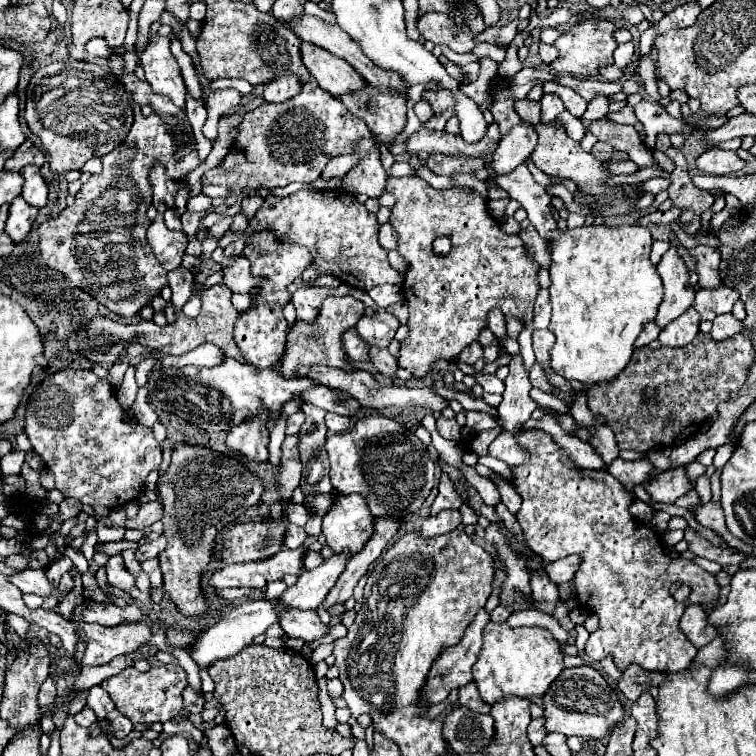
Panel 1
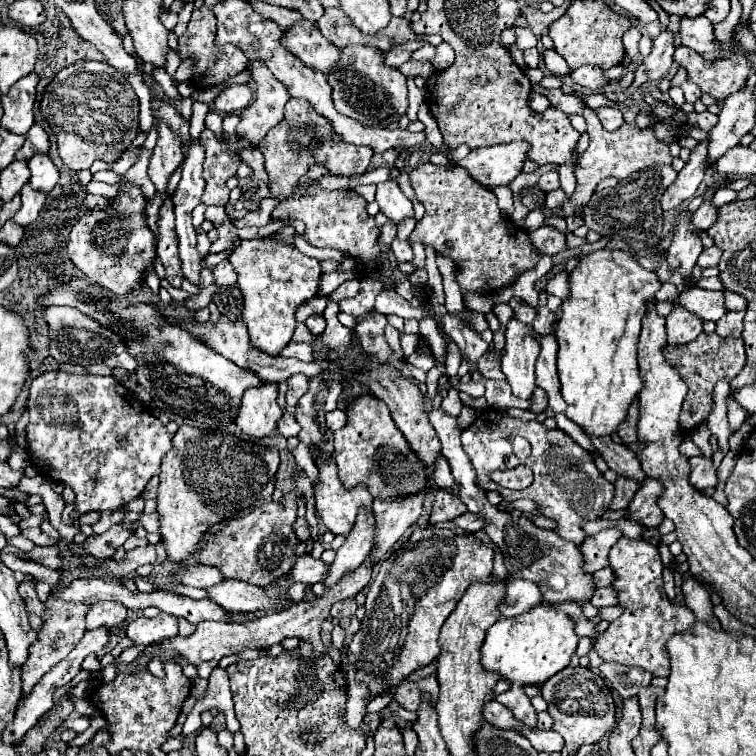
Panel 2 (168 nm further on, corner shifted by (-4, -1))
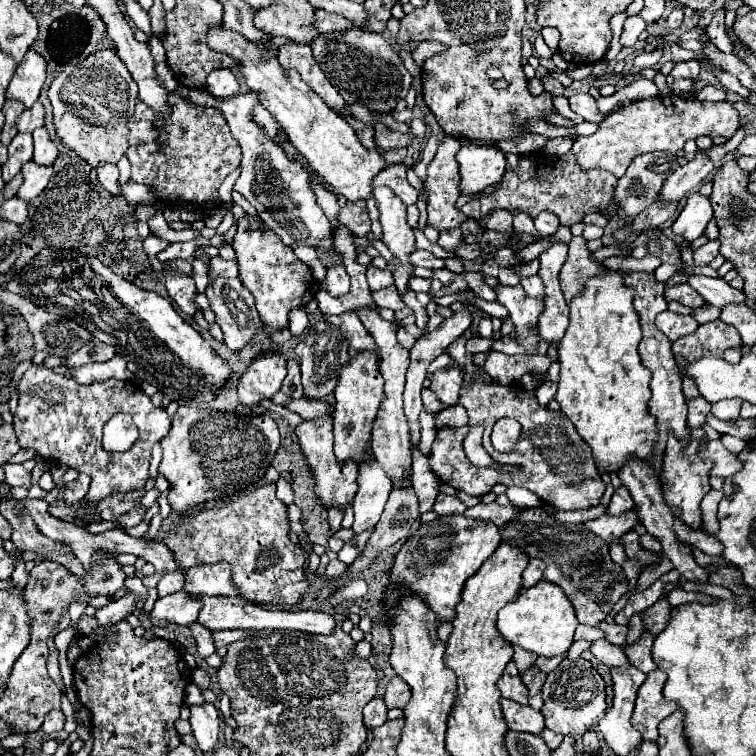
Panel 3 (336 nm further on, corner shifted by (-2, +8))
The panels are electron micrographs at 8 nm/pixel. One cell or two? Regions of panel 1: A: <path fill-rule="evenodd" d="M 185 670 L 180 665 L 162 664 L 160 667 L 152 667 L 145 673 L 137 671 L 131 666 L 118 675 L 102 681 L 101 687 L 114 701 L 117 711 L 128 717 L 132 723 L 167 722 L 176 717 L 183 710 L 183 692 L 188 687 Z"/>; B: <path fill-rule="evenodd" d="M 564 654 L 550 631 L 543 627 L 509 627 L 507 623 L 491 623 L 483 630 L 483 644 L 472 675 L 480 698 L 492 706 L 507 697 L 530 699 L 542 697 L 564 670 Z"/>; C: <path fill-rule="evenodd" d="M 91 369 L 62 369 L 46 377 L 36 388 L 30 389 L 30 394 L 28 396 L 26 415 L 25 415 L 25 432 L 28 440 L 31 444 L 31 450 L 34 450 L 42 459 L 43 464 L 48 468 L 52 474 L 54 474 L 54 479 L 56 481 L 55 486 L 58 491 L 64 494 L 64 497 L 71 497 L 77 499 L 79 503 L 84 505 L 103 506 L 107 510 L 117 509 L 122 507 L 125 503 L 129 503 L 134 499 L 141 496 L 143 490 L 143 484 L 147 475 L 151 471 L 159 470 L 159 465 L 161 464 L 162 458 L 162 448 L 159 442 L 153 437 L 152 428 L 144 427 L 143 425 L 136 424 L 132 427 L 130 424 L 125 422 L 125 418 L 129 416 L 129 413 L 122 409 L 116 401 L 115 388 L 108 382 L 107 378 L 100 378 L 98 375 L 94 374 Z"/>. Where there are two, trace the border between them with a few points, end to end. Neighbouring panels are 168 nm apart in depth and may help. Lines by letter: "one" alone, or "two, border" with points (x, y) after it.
A: one
B: one
C: one

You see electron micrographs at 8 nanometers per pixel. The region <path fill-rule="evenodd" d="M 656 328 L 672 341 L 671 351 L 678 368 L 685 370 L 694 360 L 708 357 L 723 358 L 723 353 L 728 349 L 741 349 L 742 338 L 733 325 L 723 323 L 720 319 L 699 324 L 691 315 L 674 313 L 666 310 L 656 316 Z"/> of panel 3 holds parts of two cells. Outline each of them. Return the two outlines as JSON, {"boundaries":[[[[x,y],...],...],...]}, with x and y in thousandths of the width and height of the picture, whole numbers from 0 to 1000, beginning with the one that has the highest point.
{"boundaries":[[[[881,410],[868,418],[866,430],[874,440],[878,440],[886,451],[892,452],[921,438],[925,426],[919,425],[914,417]]],[[[952,422],[925,429],[921,438],[892,451],[888,458],[897,487],[906,489],[918,476],[937,472],[956,474],[963,462],[980,462],[981,447],[970,430]]]]}

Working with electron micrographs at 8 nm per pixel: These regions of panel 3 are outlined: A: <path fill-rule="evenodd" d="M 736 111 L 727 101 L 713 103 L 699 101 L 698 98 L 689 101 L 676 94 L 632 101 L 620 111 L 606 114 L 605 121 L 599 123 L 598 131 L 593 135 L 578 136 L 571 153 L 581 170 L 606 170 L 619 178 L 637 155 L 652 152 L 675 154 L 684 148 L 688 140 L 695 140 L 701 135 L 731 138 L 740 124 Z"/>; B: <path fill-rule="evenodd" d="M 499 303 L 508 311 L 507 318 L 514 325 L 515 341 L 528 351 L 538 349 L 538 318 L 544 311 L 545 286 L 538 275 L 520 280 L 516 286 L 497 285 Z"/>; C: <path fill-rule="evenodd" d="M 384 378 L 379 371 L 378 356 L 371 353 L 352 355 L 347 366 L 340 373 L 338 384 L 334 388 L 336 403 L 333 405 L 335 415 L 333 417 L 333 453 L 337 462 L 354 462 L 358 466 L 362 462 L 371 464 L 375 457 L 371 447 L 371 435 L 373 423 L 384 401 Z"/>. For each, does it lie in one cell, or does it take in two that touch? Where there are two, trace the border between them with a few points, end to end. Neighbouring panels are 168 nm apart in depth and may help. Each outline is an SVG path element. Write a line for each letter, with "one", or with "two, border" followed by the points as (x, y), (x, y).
A: one
B: two, border (520, 284), (526, 294), (542, 300)
C: one

